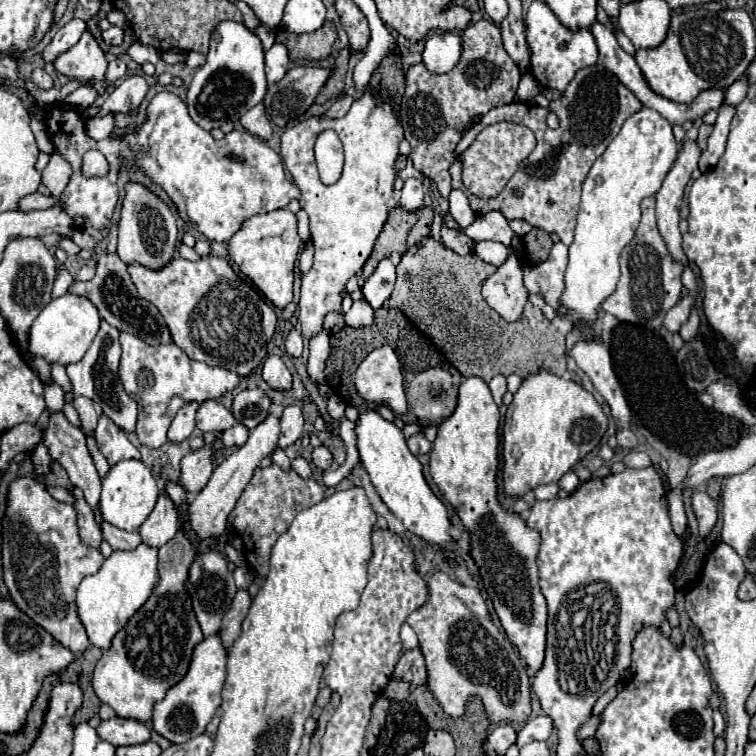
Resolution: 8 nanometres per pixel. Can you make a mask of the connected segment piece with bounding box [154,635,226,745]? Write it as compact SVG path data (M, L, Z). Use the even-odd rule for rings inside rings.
M218 635L206 637L196 645L186 677L174 685L166 697L154 705L154 731L170 743L182 745L192 737L204 733L206 725L220 707L220 691L226 679L226 649Z

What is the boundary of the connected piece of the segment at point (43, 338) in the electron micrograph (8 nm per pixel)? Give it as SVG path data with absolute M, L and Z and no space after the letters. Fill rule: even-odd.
M68 293L64 297L52 299L30 327L28 353L32 357L44 357L44 361L48 361L50 365L58 363L66 367L70 363L78 363L92 345L92 339L98 333L98 325L100 325L100 315L92 305L92 301L88 301L86 297Z

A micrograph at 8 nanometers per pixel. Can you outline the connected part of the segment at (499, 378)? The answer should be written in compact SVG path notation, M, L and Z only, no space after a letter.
M496 375L490 383L488 383L490 391L492 391L492 397L496 401L496 405L502 405L502 395L506 393L506 377L504 375Z

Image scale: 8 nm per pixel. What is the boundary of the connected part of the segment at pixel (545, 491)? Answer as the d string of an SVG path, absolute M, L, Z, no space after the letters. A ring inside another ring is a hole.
M548 483L548 485L542 485L542 487L536 487L534 489L534 495L536 499L554 499L558 495L558 483Z

